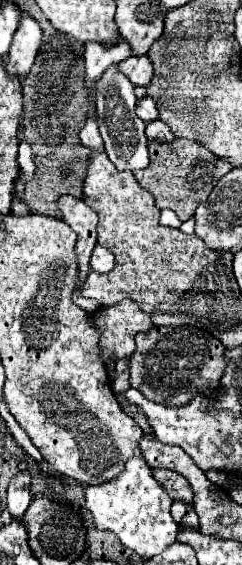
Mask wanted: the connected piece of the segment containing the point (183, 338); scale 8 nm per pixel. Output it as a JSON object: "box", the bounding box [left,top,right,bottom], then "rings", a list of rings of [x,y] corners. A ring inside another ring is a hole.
{"box":[130,325,226,407],"rings":[[[182,325],[182,327],[154,327],[146,333],[138,333],[136,335],[136,351],[130,359],[130,383],[132,387],[136,387],[138,391],[144,393],[146,399],[154,401],[154,403],[162,403],[162,405],[170,405],[170,407],[182,407],[190,401],[194,401],[194,397],[212,397],[220,385],[222,373],[226,369],[226,347],[208,331],[190,327],[190,325]]]}

